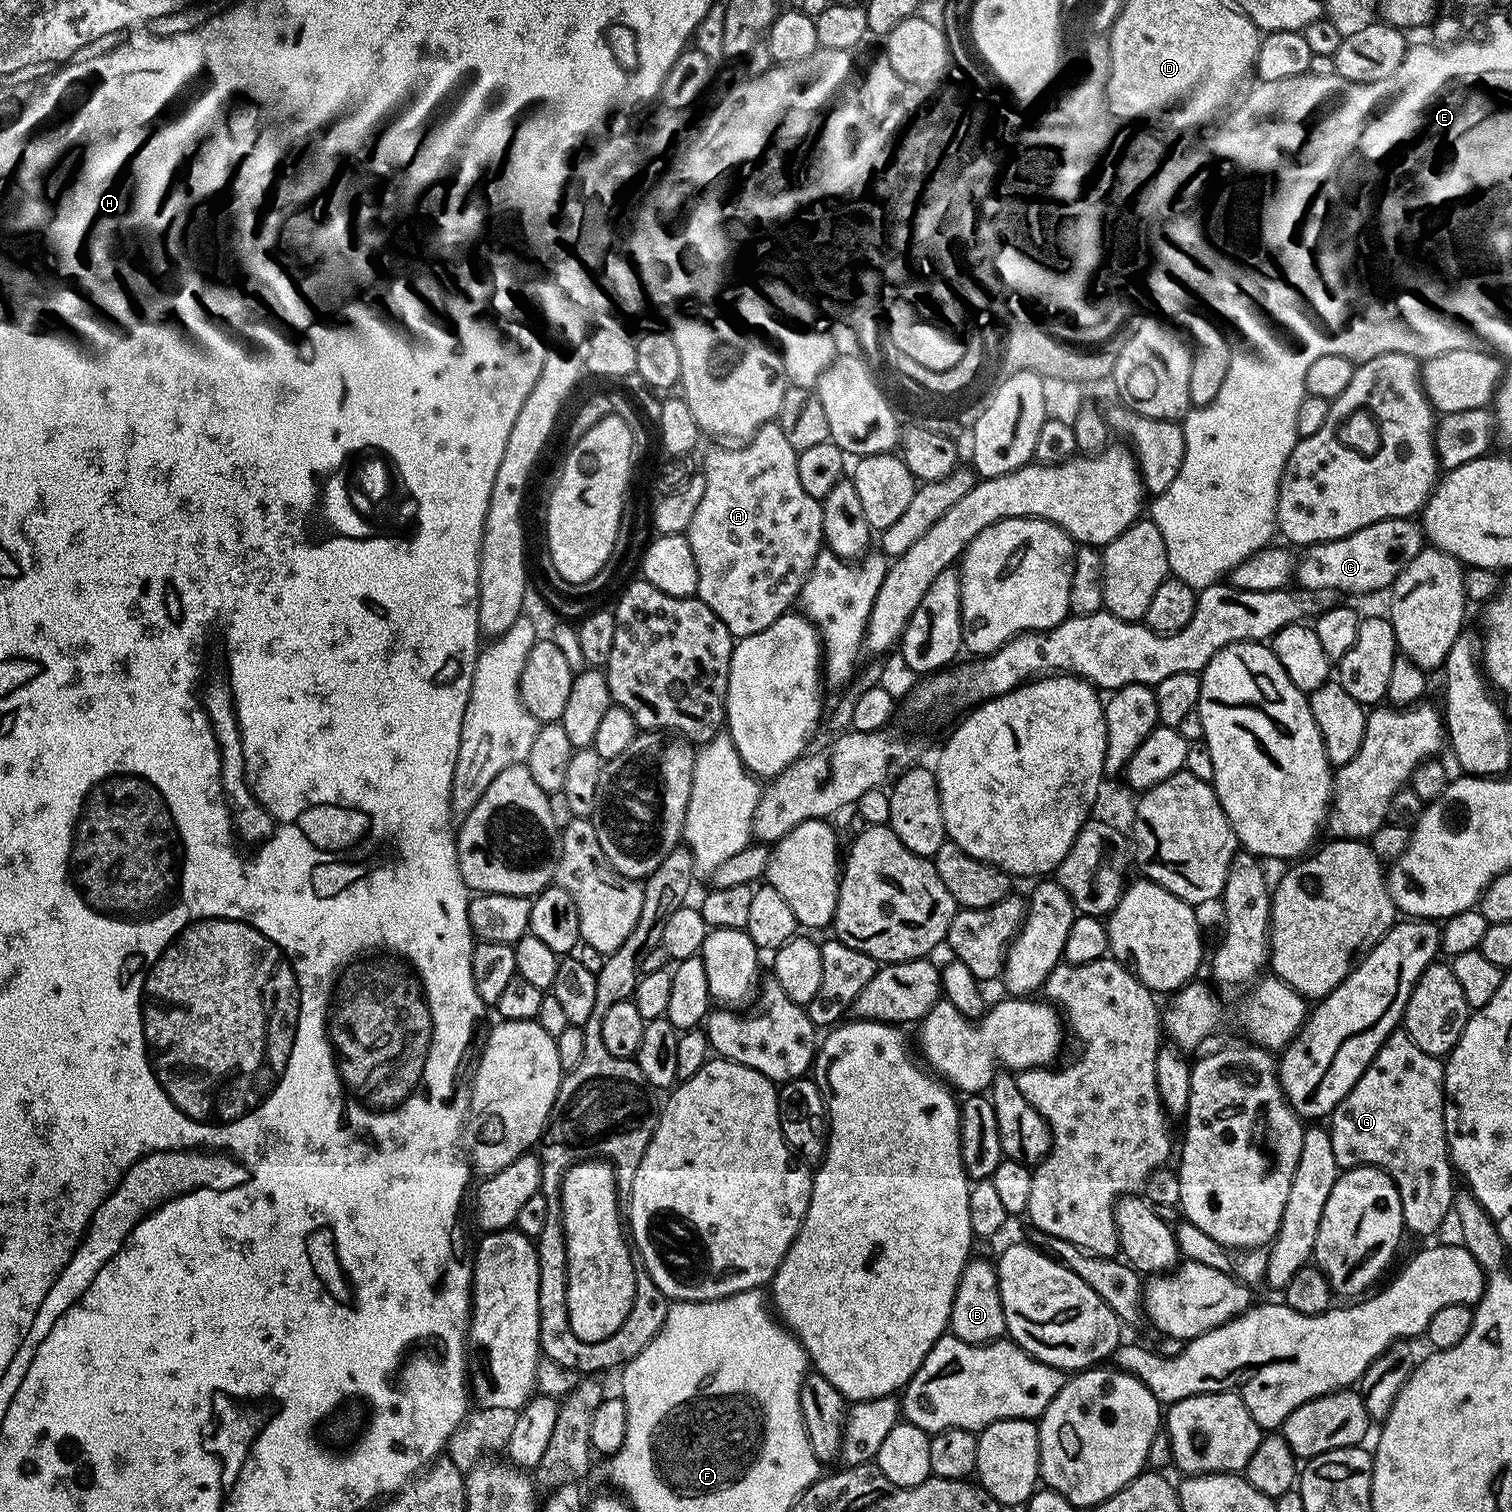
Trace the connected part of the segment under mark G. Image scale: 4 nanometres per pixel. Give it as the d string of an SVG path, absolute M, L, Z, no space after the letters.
M1397 1030L1388 1035L1350 1094L1342 1098L1330 1117L1328 1133L1337 1169L1368 1165L1388 1172L1401 1195L1404 1227L1409 1233L1417 1232L1420 1236L1438 1231L1454 1208L1454 1165L1448 1154L1448 1139L1444 1129L1445 1103L1444 1064L1437 1057L1426 1054L1426 1050L1418 1050L1418 1046L1414 1046L1403 1030Z

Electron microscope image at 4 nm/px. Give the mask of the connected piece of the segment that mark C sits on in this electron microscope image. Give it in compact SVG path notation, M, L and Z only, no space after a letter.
M1394 518L1374 522L1346 538L1325 544L1313 544L1307 549L1304 561L1299 561L1294 580L1301 589L1317 594L1345 592L1348 596L1364 596L1367 592L1391 589L1392 584L1418 558L1426 546L1423 527L1412 518Z

